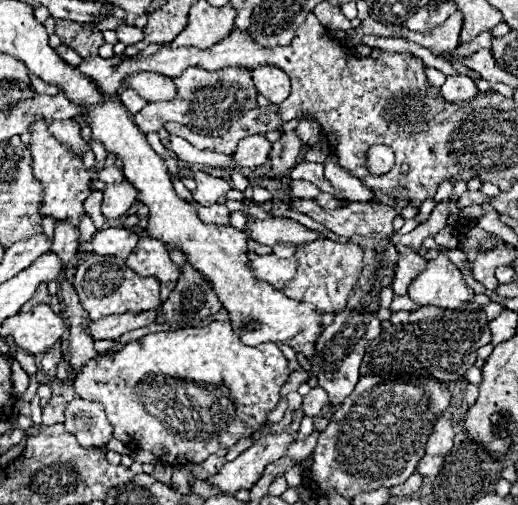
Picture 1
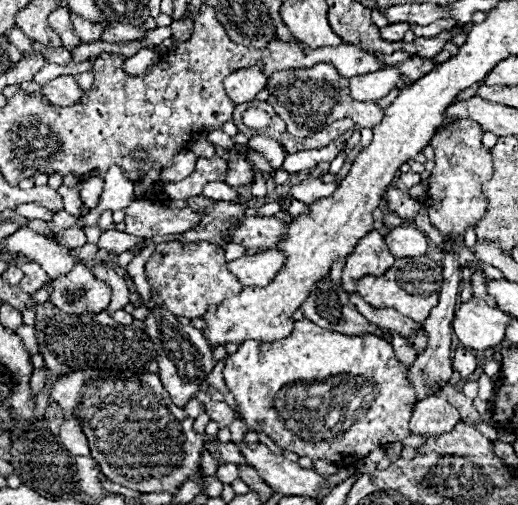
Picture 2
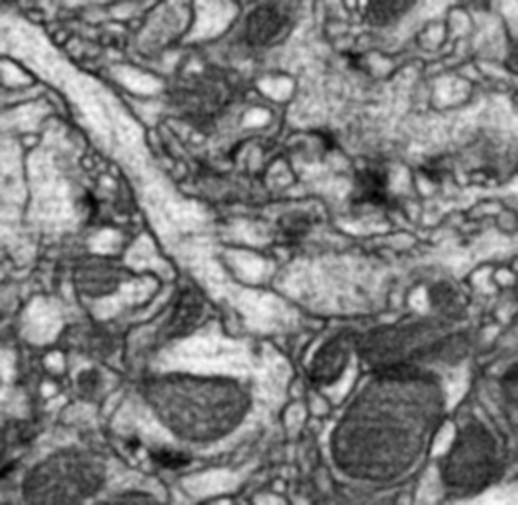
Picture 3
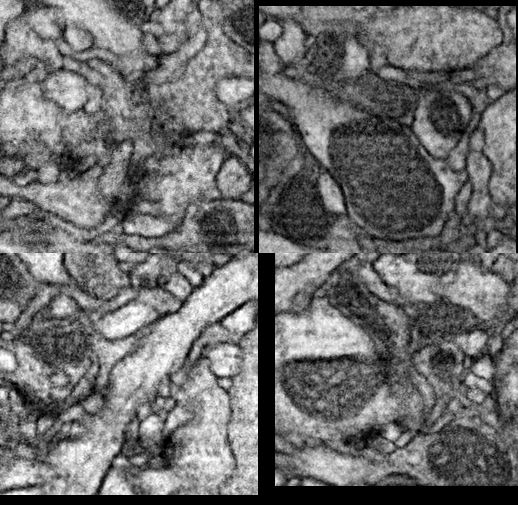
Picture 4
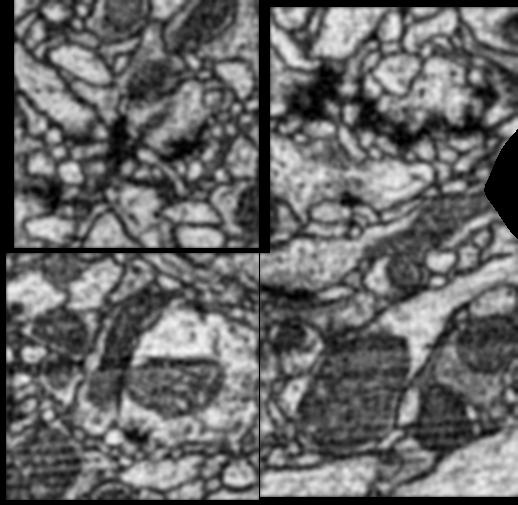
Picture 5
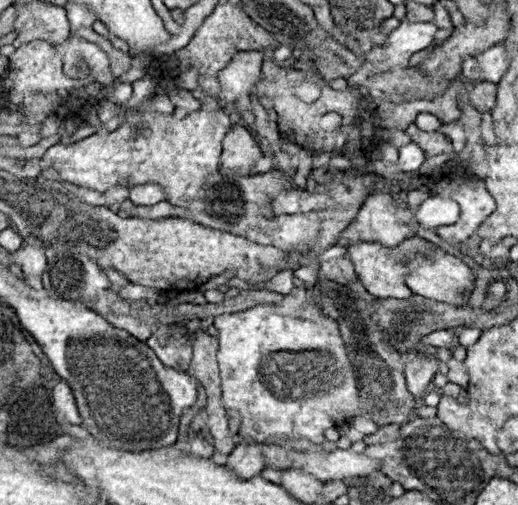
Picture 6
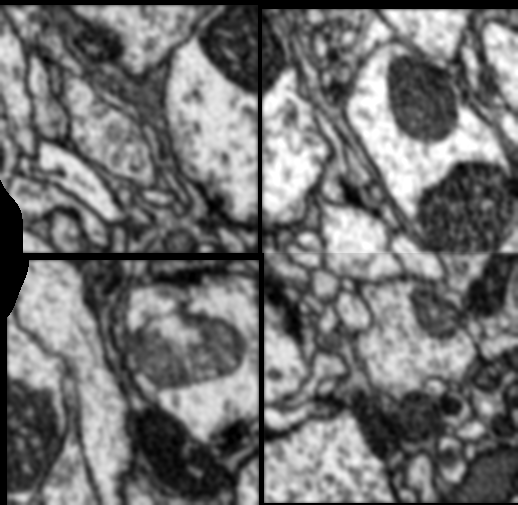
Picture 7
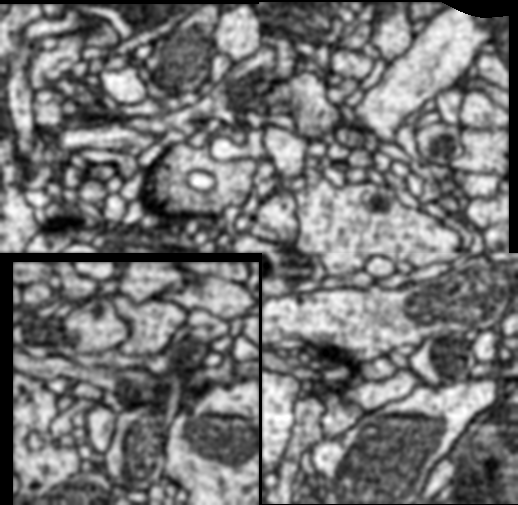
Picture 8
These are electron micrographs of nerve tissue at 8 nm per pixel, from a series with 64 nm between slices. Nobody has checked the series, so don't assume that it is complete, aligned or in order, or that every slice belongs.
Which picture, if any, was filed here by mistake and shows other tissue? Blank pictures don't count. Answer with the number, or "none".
7

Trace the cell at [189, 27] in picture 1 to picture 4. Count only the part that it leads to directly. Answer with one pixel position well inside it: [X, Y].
[42, 254]

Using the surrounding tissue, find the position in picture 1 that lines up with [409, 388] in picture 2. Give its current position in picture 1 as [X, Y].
[108, 388]

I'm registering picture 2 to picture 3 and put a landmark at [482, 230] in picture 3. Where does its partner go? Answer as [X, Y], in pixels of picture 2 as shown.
[35, 230]

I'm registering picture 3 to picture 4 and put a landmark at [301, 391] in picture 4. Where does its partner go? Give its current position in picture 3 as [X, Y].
[232, 410]

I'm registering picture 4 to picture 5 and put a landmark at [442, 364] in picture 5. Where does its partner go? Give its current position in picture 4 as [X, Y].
[295, 153]

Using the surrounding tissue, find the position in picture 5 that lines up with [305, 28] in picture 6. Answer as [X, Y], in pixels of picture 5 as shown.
[171, 39]

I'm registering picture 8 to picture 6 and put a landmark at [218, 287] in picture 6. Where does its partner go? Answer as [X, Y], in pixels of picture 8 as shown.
[298, 351]

